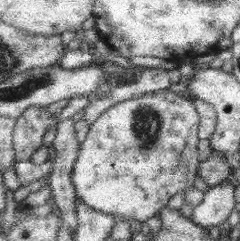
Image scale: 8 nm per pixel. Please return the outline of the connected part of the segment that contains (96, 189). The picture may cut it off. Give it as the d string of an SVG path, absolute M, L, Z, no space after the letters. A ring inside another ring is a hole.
M161 90L153 93L140 95L140 98L132 98L116 103L114 107L110 107L108 111L104 111L88 129L88 133L84 141L79 145L80 149L77 152L77 159L72 170L72 185L74 185L75 200L80 200L96 211L113 215L117 220L136 220L148 221L150 217L154 217L157 213L168 205L168 201L178 192L186 191L194 186L196 181L199 160L198 144L198 129L200 126L200 117L196 113L196 107L190 103L190 99L185 98L185 94L173 93L172 91Z

